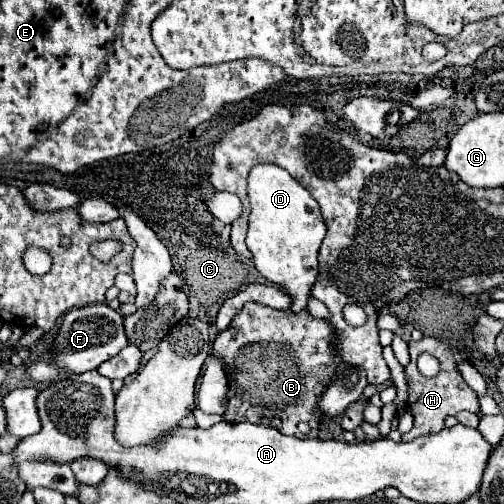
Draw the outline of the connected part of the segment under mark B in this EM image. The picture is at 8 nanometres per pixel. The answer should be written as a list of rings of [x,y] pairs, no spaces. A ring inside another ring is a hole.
[[[246,303],[242,311],[232,319],[230,327],[218,333],[214,341],[212,355],[224,363],[228,375],[228,407],[222,415],[228,423],[260,423],[268,427],[276,427],[284,435],[306,437],[302,435],[296,425],[300,421],[310,423],[310,437],[316,439],[322,431],[322,411],[318,407],[320,395],[328,389],[334,373],[338,371],[338,355],[334,343],[334,331],[326,319],[316,319],[308,311],[292,313],[292,311],[278,311],[260,303]]]

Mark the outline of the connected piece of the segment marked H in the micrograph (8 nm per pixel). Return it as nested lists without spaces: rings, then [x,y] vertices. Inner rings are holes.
[[[422,337],[420,341],[410,341],[408,347],[410,347],[410,357],[412,359],[404,367],[404,373],[406,373],[406,383],[408,383],[408,407],[410,407],[410,413],[414,417],[414,427],[406,435],[402,435],[402,441],[414,441],[416,437],[432,435],[432,433],[442,431],[444,419],[448,415],[458,415],[460,411],[480,413],[478,395],[466,385],[466,381],[460,375],[460,369],[458,369],[460,363],[468,361],[468,351],[466,349],[458,349],[454,345],[448,345],[446,341],[438,341],[436,337]],[[424,351],[432,353],[440,361],[440,375],[436,375],[432,379],[422,377],[416,369],[416,357]]]

